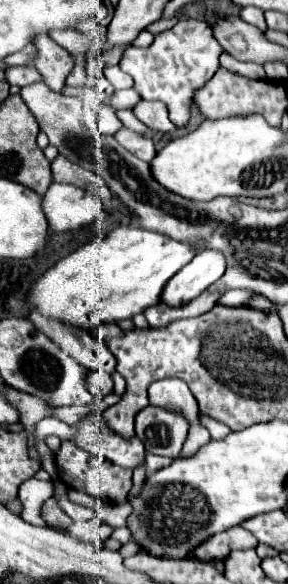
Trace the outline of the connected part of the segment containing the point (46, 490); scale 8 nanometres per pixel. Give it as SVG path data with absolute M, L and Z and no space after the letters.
M35 477L25 481L19 488L19 500L23 504L21 518L35 526L45 526L45 522L39 516L39 508L54 494L55 486L52 481L42 481Z

